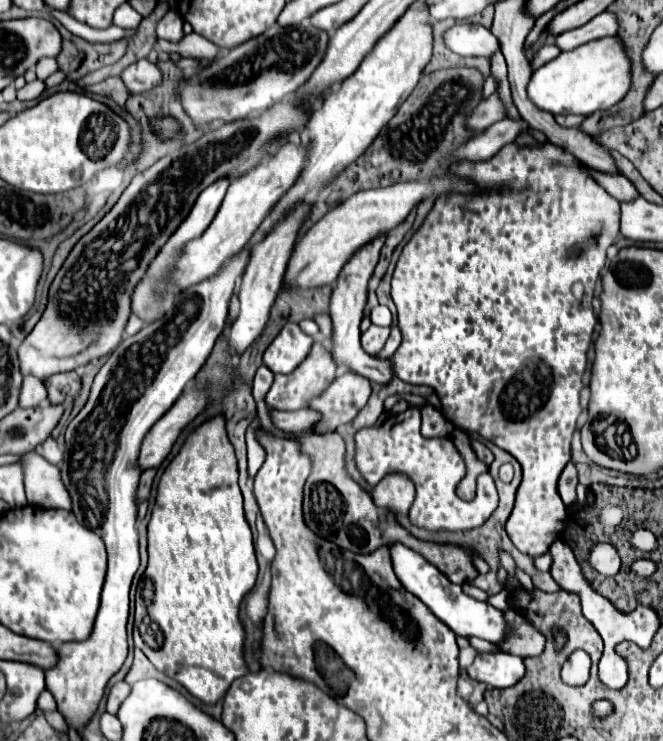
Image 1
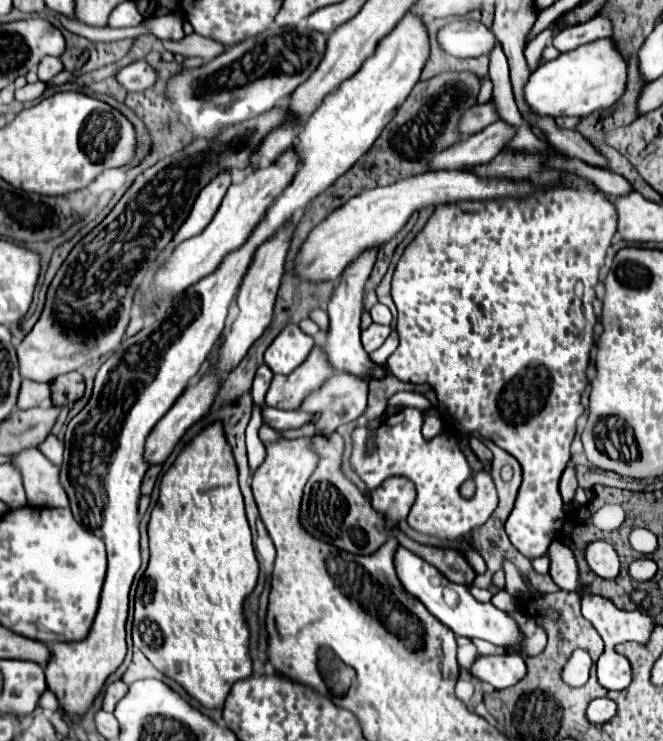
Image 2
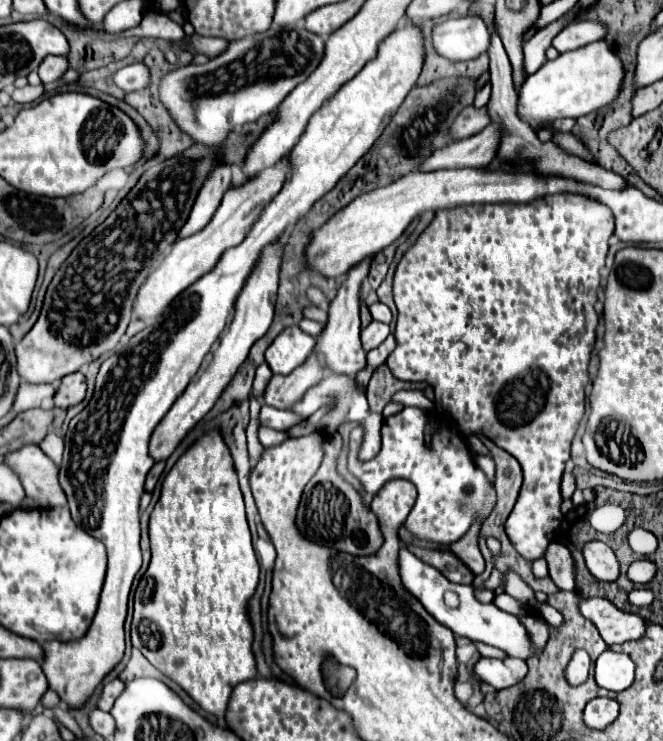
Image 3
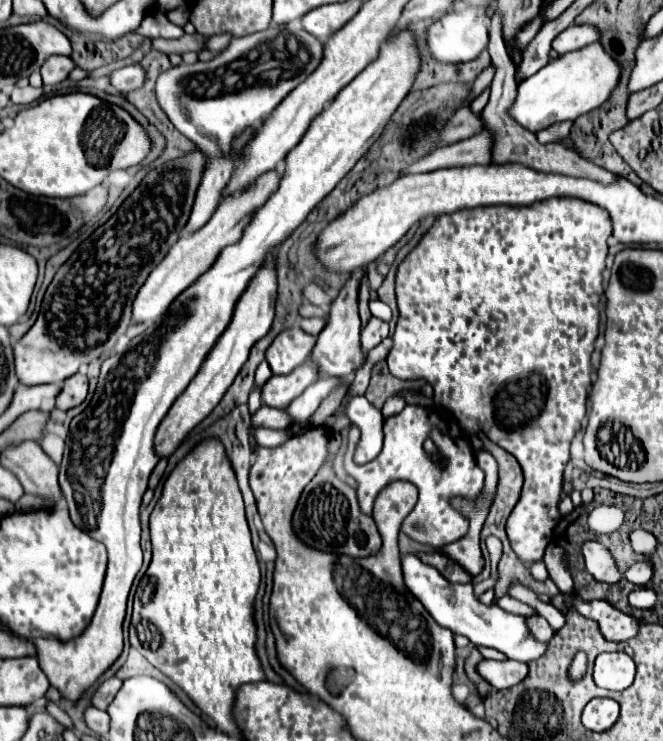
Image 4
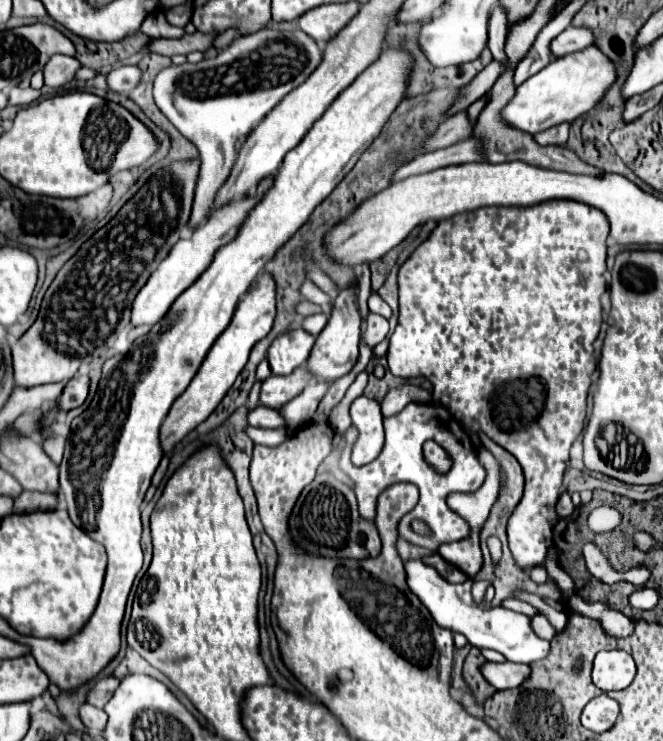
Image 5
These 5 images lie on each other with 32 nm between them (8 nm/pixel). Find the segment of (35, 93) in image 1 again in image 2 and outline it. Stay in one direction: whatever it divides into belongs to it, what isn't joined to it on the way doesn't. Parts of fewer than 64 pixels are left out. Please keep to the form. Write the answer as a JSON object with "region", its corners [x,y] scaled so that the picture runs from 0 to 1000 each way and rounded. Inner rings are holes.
{"region":[[[54,111],[54,113],[39,113],[36,119],[24,121],[21,124],[21,132],[27,138],[48,138],[48,135],[57,135],[69,121],[69,113],[66,111]]]}

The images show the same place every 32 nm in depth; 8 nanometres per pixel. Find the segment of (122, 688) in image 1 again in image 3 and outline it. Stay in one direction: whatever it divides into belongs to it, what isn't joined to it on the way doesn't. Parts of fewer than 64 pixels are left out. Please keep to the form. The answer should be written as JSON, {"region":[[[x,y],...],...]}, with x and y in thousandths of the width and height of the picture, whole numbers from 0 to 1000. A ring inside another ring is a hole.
{"region":[[[172,915],[172,918],[166,918],[166,920],[160,920],[157,926],[154,926],[154,934],[151,934],[151,942],[148,942],[148,955],[151,958],[166,958],[169,955],[169,950],[172,950],[172,945],[178,942],[178,937],[184,934],[184,928],[187,928],[187,920],[184,918],[178,918],[178,915]]]}

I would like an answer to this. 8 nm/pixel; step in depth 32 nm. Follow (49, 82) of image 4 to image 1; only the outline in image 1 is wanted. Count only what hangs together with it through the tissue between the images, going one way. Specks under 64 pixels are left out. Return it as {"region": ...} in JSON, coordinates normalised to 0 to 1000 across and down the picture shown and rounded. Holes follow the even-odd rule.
{"region":[[[66,78],[66,81],[60,81],[57,89],[54,89],[54,100],[57,100],[60,108],[69,108],[69,105],[72,105],[75,100],[81,100],[81,97],[87,97],[87,84],[84,84],[84,78]]]}

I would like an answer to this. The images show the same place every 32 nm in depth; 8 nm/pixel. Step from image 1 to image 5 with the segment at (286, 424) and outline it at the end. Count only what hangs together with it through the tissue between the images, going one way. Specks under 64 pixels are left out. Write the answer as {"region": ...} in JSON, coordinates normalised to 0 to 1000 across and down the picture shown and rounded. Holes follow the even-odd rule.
{"region":[[[398,548],[377,553],[371,567],[374,567],[377,575],[392,575],[392,578],[422,578],[422,575],[428,575],[425,561],[416,553],[398,551]]]}

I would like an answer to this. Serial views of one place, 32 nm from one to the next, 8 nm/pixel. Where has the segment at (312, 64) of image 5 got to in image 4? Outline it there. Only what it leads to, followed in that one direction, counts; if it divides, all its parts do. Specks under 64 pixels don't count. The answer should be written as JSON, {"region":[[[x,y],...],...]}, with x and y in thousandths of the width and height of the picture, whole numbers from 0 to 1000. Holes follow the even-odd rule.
{"region":[[[446,27],[446,30],[437,30],[434,38],[407,35],[398,43],[386,43],[380,49],[350,51],[347,62],[341,67],[335,67],[332,73],[326,73],[326,78],[320,78],[314,84],[259,89],[238,103],[232,124],[235,124],[235,135],[238,135],[241,146],[250,151],[256,165],[281,186],[287,186],[296,194],[296,200],[311,213],[305,246],[296,259],[287,297],[281,302],[284,313],[296,313],[305,302],[311,302],[317,297],[323,281],[329,278],[332,259],[344,248],[350,227],[356,221],[353,208],[350,208],[350,189],[356,184],[362,184],[362,178],[368,178],[371,173],[386,173],[386,167],[395,167],[395,162],[404,157],[404,151],[410,151],[410,146],[416,146],[416,140],[422,140],[422,135],[428,135],[428,130],[434,124],[440,124],[452,111],[459,111],[474,97],[474,92],[483,86],[483,81],[486,81],[486,59],[471,46],[456,40],[452,30]]]}

